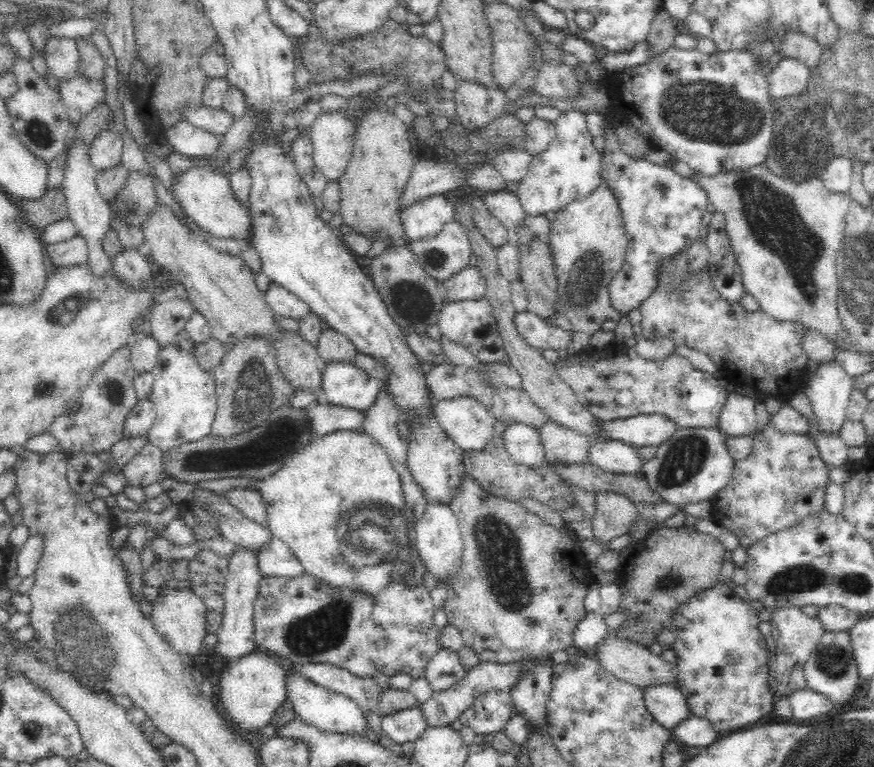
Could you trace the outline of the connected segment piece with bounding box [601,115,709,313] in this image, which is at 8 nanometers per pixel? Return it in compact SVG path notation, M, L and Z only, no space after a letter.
M605 116L611 122L604 134L606 146L601 153L602 179L616 197L628 240L624 265L622 265L618 274L612 278L608 294L616 311L628 313L630 310L638 308L642 304L642 300L646 300L654 292L654 288L658 286L658 266L670 261L672 257L676 257L680 252L687 251L694 242L700 240L700 234L698 233L700 232L700 222L702 222L702 215L706 212L706 204L709 200L706 192L695 180L682 178L670 167L652 164L648 161L648 158L637 160L622 152L613 126L615 116Z

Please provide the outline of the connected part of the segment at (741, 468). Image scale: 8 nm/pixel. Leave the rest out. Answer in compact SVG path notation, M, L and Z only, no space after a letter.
M771 422L763 429L762 433L758 434L756 431L752 435L754 438L750 456L735 462L724 494L720 494L720 492L715 494L716 508L714 508L714 521L735 533L739 544L747 549L766 536L786 530L792 524L796 524L798 520L804 520L806 516L825 510L826 484L830 482L829 465L822 460L814 436L782 433Z

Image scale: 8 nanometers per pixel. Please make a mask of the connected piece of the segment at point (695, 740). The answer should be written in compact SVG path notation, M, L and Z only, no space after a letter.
M693 714L673 731L680 743L686 746L696 746L700 749L712 745L722 736L707 718L700 718Z

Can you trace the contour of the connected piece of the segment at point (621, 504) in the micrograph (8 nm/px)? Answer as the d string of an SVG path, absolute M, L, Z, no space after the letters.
M596 492L595 504L591 526L595 541L604 550L609 548L612 538L628 533L630 525L642 517L637 504L617 492Z

